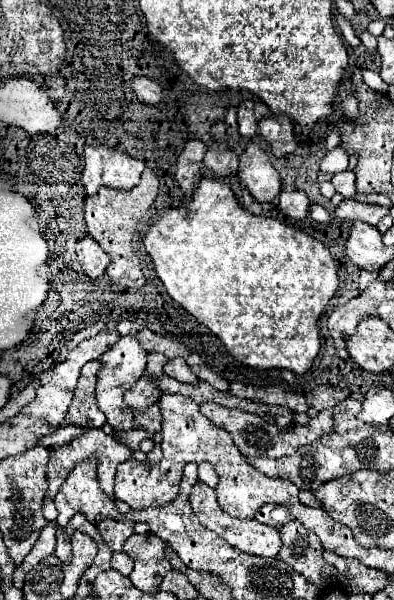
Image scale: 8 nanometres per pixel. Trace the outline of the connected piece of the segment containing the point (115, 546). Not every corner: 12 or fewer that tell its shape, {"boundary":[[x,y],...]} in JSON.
{"boundary":[[106,520],[98,526],[112,552],[120,552],[134,524]]}

